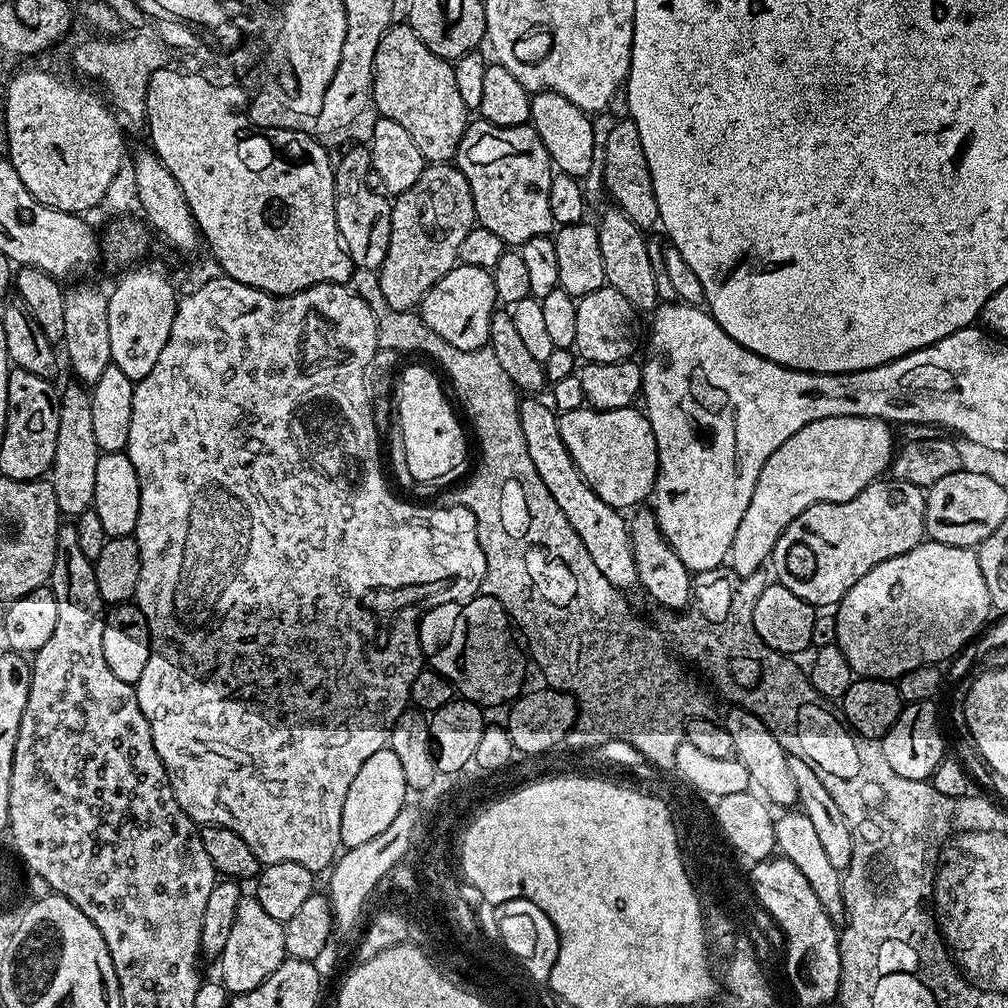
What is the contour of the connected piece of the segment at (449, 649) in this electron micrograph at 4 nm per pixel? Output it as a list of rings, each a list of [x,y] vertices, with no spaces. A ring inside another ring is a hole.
[[[477,594],[473,596],[471,600],[466,600],[463,604],[459,605],[457,612],[460,613],[457,614],[456,621],[453,622],[452,629],[448,632],[448,641],[446,641],[445,644],[433,654],[433,656],[430,656],[431,668],[438,674],[445,676],[446,679],[452,683],[453,689],[455,689],[455,691],[459,693],[463,699],[469,700],[471,704],[478,704],[483,706],[485,709],[491,710],[491,708],[498,707],[499,704],[505,703],[504,705],[507,705],[509,702],[515,701],[517,697],[521,695],[522,689],[520,689],[520,687],[524,684],[524,660],[526,662],[526,656],[522,651],[522,648],[522,653],[520,653],[520,648],[516,645],[515,638],[512,637],[512,634],[514,635],[514,628],[509,621],[508,611],[506,611],[506,609],[502,606],[502,602],[498,602],[492,596]]]

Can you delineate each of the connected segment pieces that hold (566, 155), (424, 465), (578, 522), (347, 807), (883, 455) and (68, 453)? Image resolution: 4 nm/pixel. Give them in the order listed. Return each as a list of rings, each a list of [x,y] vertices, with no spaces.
[[[547,90],[537,92],[532,96],[532,119],[538,138],[542,138],[542,146],[546,146],[546,154],[552,159],[556,172],[564,172],[568,176],[584,178],[592,168],[592,163],[598,160],[598,136],[592,129],[593,117],[583,112],[578,106],[557,92]]]
[[[412,364],[402,372],[399,373],[400,385],[396,388],[396,412],[400,415],[400,444],[404,447],[404,468],[408,471],[409,478],[420,484],[448,480],[468,460],[465,425],[446,388],[444,393],[444,388],[440,385],[441,377],[435,371],[432,373],[420,364]]]
[[[524,398],[520,400],[520,421],[522,438],[526,438],[526,450],[530,450],[530,462],[534,462],[538,478],[542,478],[546,490],[550,490],[550,498],[558,502],[558,510],[566,514],[566,522],[574,526],[574,534],[582,538],[582,546],[586,546],[586,554],[594,558],[594,566],[620,591],[628,592],[632,587],[635,589],[639,583],[629,521],[620,517],[623,516],[621,509],[602,502],[602,498],[590,490],[578,466],[574,466],[570,450],[566,450],[566,442],[562,442],[558,434],[557,413],[552,413],[540,398]]]
[[[386,746],[366,762],[362,762],[362,767],[358,769],[358,775],[354,777],[354,782],[350,782],[350,790],[346,793],[346,803],[342,806],[342,826],[340,827],[340,843],[345,849],[354,846],[362,846],[365,842],[370,842],[370,838],[378,838],[394,818],[406,806],[404,800],[410,796],[410,789],[404,777],[402,766],[398,759],[398,754],[394,754],[391,746]]]
[[[865,416],[822,418],[802,426],[798,434],[790,434],[766,458],[762,474],[758,474],[750,506],[746,506],[746,514],[742,514],[738,530],[734,530],[734,542],[728,551],[731,569],[742,576],[761,571],[769,563],[778,537],[802,510],[815,504],[850,502],[889,471],[897,447],[889,421]]]
[[[78,382],[71,383],[58,396],[58,442],[54,445],[54,462],[50,469],[54,498],[58,502],[60,515],[64,518],[75,518],[91,509],[95,471],[102,455],[95,441],[91,393]]]

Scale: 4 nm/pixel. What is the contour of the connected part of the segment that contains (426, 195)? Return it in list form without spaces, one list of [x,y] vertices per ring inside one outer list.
[[[448,162],[429,163],[418,182],[392,200],[390,246],[378,269],[382,298],[394,310],[413,311],[434,282],[456,267],[462,242],[477,224],[470,182],[466,182],[459,168]]]

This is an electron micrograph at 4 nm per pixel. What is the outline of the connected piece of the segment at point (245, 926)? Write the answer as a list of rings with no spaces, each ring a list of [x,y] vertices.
[[[241,898],[234,914],[234,926],[230,926],[230,938],[226,938],[226,946],[218,961],[221,982],[229,988],[229,993],[249,992],[257,988],[270,973],[278,970],[285,959],[283,923],[270,918],[270,914],[262,910],[255,898]]]

